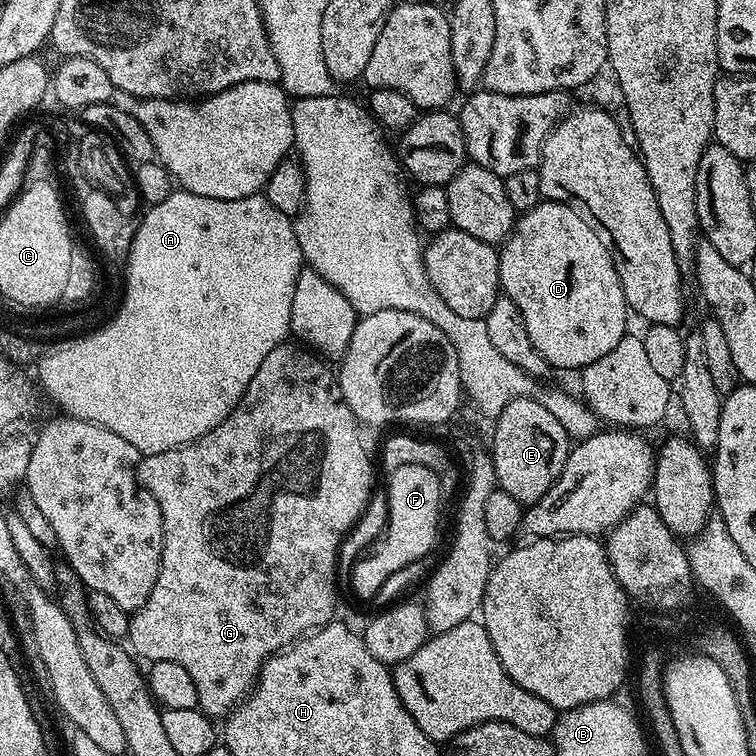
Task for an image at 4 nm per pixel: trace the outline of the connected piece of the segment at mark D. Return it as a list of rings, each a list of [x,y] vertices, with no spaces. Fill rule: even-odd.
[[[541,199],[534,210],[519,213],[516,225],[507,240],[499,245],[498,251],[503,295],[510,297],[514,306],[522,310],[522,322],[526,322],[526,334],[530,334],[534,350],[538,350],[553,369],[584,369],[604,354],[609,354],[629,331],[630,309],[618,270],[598,234],[594,234],[594,230],[590,230],[590,226],[586,226],[570,206],[556,200]]]

